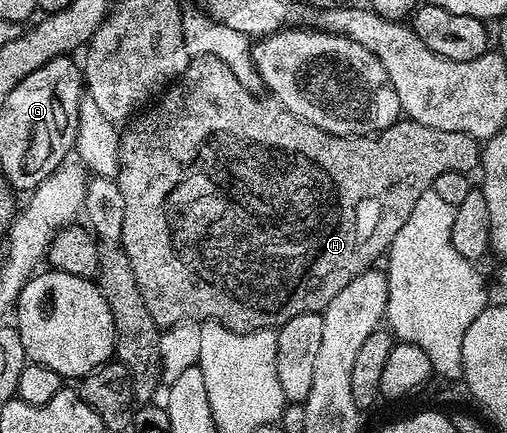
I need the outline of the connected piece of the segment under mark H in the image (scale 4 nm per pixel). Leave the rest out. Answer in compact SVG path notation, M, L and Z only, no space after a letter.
M214 56L193 57L186 72L182 72L182 76L159 95L155 104L133 117L119 135L118 183L125 200L125 216L118 242L124 247L130 268L134 268L138 292L142 292L142 300L150 316L154 316L156 326L167 328L177 326L179 322L211 320L221 322L234 332L245 334L278 328L286 324L286 320L294 320L294 316L323 312L330 300L334 300L334 296L338 296L338 292L342 292L342 288L346 288L352 278L357 278L363 270L379 263L376 261L379 258L381 261L387 255L387 241L372 242L376 238L376 229L396 231L401 222L410 216L414 204L418 204L418 196L430 190L442 172L468 174L480 164L481 143L466 132L442 132L438 128L426 128L426 124L397 120L390 128L379 130L377 134L327 134L322 128L294 116L271 97L255 98L252 94L255 93L244 86L238 76L234 76L234 72L222 64L222 60Z

